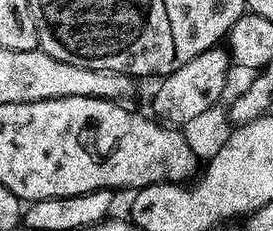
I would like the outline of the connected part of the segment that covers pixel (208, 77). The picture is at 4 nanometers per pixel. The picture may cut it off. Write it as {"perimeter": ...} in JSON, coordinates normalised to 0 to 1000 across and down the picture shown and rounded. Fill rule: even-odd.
{"perimeter":[[[799,195],[736,225],[733,238],[692,255],[678,290],[648,290],[648,307],[608,320],[579,355],[582,390],[571,394],[568,424],[553,437],[557,481],[549,485],[586,528],[630,550],[696,545],[722,515],[722,498],[810,437],[802,429],[832,377],[839,307],[846,307],[842,229],[828,208]]]}

